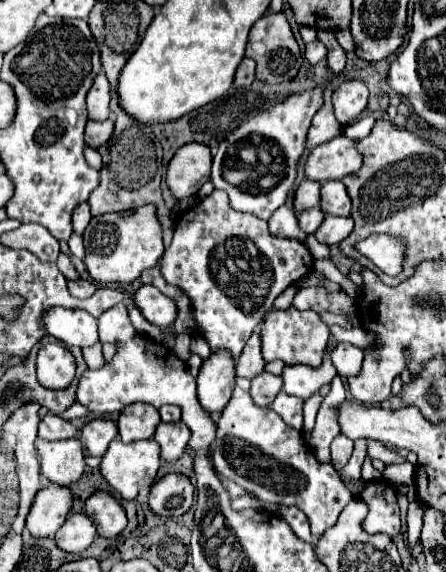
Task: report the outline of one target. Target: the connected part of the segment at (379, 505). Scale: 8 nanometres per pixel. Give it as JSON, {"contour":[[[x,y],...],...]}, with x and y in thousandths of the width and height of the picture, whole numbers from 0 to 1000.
{"contour":[[[823,843],[805,857],[805,871],[827,885],[827,899],[814,923],[827,934],[863,930],[872,937],[895,934],[899,902],[886,874],[886,860],[868,843]]]}

